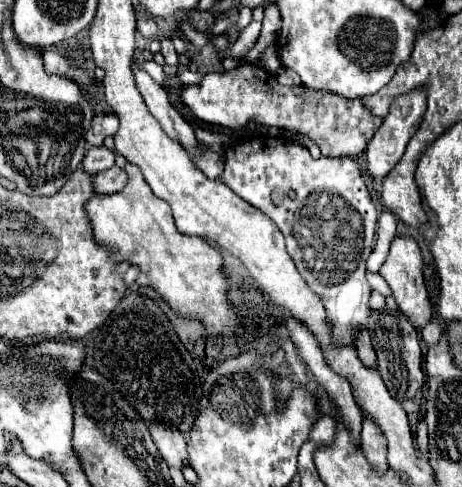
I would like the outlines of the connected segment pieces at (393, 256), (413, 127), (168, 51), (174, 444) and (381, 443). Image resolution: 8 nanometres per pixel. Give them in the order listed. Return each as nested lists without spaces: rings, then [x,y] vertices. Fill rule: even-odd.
[[[395,238],[391,242],[389,254],[387,254],[383,266],[379,268],[379,274],[385,278],[385,282],[393,290],[393,298],[395,298],[399,310],[409,318],[409,322],[415,326],[415,330],[421,330],[425,324],[429,324],[429,320],[433,316],[433,308],[431,308],[427,288],[423,282],[421,250],[413,238]]]
[[[415,88],[415,92],[397,96],[391,102],[389,114],[383,118],[383,124],[379,126],[379,130],[375,132],[375,136],[371,138],[371,142],[367,146],[367,170],[369,170],[371,178],[383,180],[391,172],[391,168],[397,164],[397,160],[403,156],[407,142],[417,132],[417,128],[423,120],[423,112],[427,108],[427,102],[423,102],[423,98],[425,98],[423,92],[419,92],[419,88]]]
[[[169,38],[161,40],[161,54],[169,66],[177,66],[177,52],[175,52],[173,42]]]
[[[149,424],[149,432],[151,440],[169,466],[181,468],[187,464],[187,444],[177,428],[167,428],[167,424]]]
[[[363,420],[363,432],[361,432],[361,444],[367,460],[377,468],[377,470],[387,470],[387,448],[385,448],[385,438],[381,430],[371,422]]]

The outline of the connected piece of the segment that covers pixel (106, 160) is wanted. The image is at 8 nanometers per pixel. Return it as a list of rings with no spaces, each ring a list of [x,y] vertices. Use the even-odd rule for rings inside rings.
[[[91,146],[87,148],[85,156],[83,156],[83,172],[87,174],[97,174],[97,172],[105,171],[115,164],[115,154],[107,150],[105,146]]]

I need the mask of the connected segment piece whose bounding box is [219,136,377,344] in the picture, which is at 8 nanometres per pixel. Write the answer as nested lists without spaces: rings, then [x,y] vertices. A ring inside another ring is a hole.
[[[253,138],[249,142],[235,144],[225,152],[225,172],[219,178],[237,196],[247,200],[251,206],[259,208],[267,218],[271,218],[285,236],[287,252],[293,258],[299,274],[305,278],[309,288],[321,296],[327,316],[333,322],[333,342],[353,344],[353,336],[359,326],[369,320],[369,294],[371,288],[365,278],[365,262],[373,250],[373,236],[377,228],[377,208],[371,200],[367,184],[363,180],[363,168],[359,158],[349,156],[321,156],[313,160],[309,150],[291,138]],[[271,192],[283,192],[283,200],[275,206],[271,202]]]

